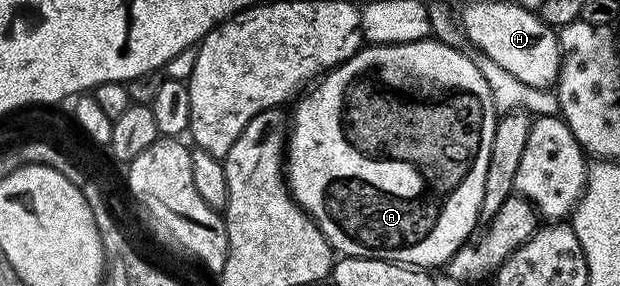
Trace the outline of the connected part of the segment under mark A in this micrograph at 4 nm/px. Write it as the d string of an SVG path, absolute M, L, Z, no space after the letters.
M431 41L398 42L388 46L364 45L349 60L328 70L294 103L295 115L292 113L289 118L289 137L285 147L287 189L294 196L295 203L307 211L319 226L319 231L327 238L332 251L340 255L349 258L380 258L386 262L401 262L404 266L420 268L442 267L476 233L480 225L481 192L485 192L485 167L489 165L489 144L493 144L497 117L495 98L491 95L486 76L469 55L462 54L455 46Z

